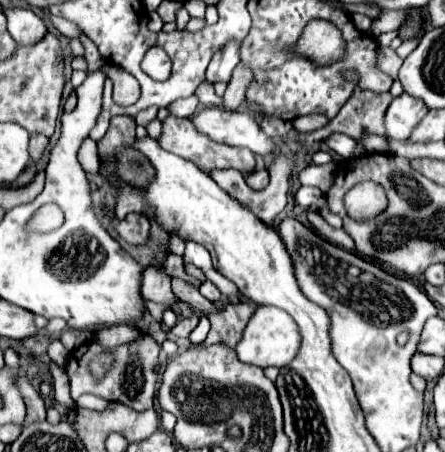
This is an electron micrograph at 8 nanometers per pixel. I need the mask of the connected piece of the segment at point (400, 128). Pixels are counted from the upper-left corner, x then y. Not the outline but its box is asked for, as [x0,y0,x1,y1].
[385,92,429,140]

